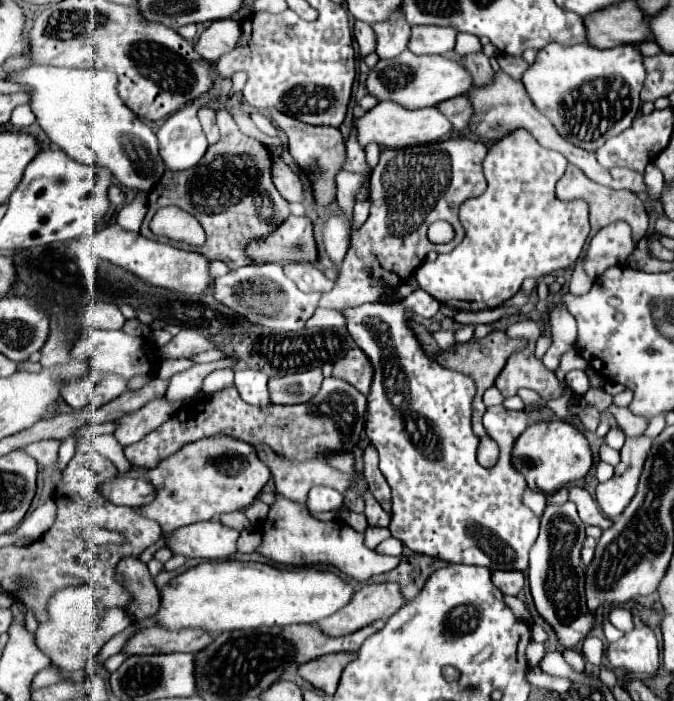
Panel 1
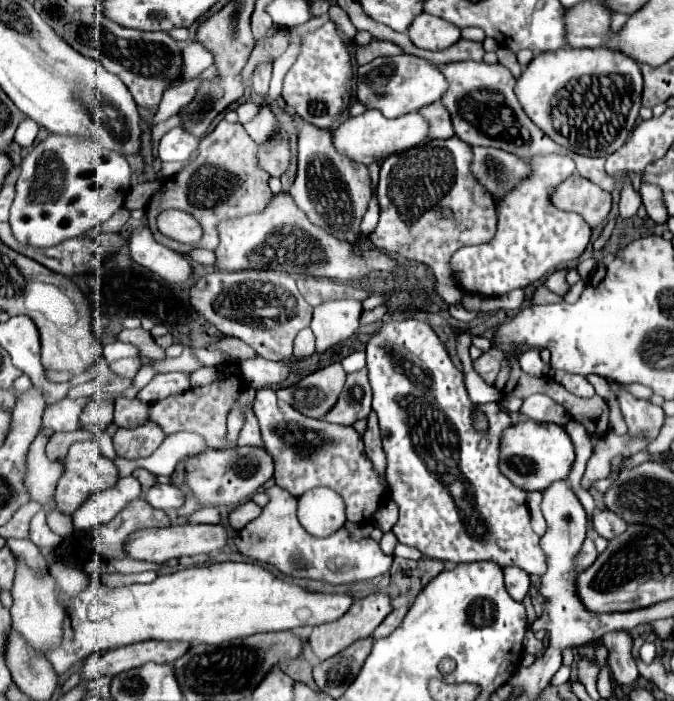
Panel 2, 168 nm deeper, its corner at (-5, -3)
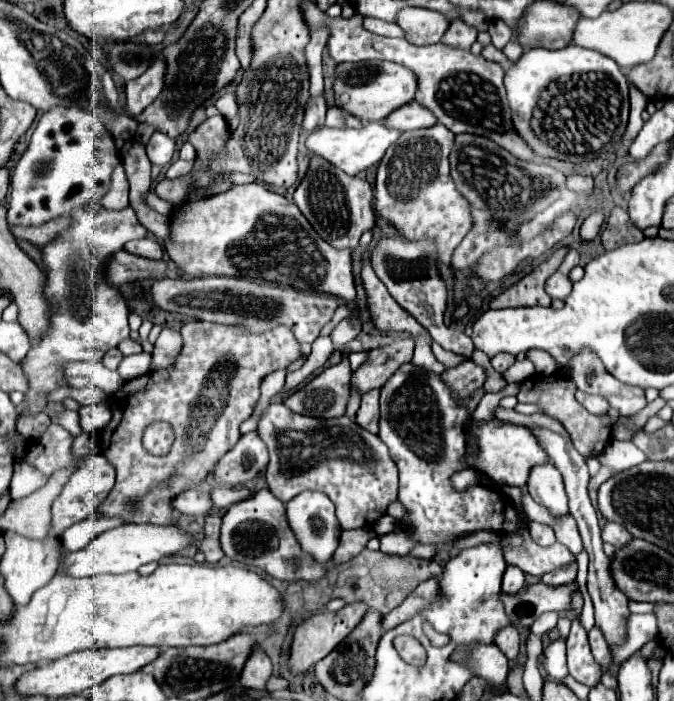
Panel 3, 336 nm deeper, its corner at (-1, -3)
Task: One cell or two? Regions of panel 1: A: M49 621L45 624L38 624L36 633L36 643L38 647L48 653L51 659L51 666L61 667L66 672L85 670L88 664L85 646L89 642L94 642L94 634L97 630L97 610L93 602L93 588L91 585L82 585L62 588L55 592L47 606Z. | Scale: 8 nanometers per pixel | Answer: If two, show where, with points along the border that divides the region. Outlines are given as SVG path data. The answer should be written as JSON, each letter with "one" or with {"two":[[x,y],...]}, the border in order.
{"A":"one"}

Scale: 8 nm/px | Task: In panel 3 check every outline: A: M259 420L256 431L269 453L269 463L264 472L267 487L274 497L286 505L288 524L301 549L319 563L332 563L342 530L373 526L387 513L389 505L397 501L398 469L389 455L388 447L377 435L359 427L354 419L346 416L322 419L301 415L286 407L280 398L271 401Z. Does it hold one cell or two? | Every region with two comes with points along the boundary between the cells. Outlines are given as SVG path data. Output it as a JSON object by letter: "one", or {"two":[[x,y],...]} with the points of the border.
{"A":{"two":[[284,503],[303,490],[319,490],[333,504],[335,517],[342,529]]}}

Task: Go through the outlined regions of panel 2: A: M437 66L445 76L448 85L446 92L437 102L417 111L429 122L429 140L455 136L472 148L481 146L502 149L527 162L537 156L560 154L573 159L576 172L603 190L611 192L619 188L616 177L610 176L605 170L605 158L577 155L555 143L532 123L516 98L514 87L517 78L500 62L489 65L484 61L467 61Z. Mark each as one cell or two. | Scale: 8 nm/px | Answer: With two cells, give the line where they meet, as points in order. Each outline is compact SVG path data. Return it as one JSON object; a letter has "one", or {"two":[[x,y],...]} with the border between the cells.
{"A":{"two":[[439,100],[449,113],[454,135]]}}

